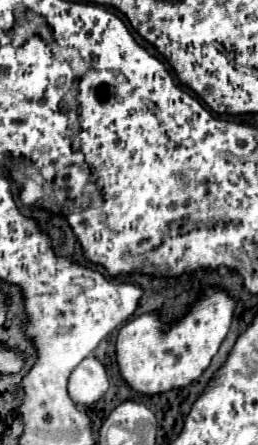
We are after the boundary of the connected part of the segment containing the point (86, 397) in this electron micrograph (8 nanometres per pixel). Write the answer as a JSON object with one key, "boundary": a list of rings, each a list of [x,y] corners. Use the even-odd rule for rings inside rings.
{"boundary":[[[95,357],[83,359],[69,377],[69,397],[75,403],[91,405],[105,395],[107,387],[109,387],[109,381],[107,381],[105,369]]]}

